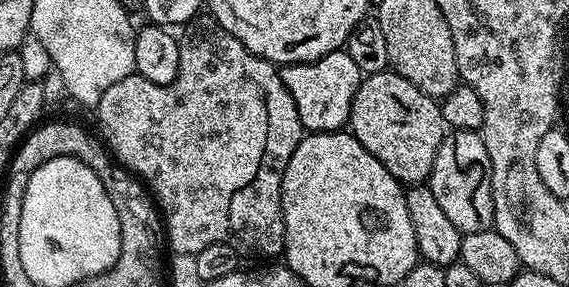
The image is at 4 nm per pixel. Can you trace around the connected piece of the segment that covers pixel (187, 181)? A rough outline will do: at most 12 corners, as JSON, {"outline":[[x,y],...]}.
{"outline":[[207,17],[98,134],[176,255],[284,254],[304,137],[280,68]]}

